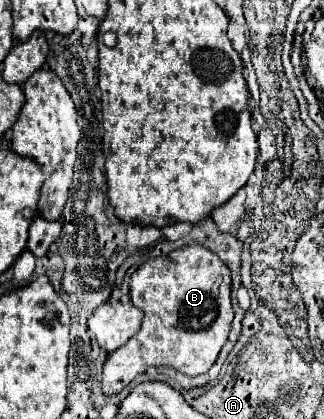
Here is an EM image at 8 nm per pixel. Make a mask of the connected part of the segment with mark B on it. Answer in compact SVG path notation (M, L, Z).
M188 244L166 256L158 256L144 262L130 276L130 298L132 304L144 314L142 326L134 338L130 338L124 346L108 354L102 376L104 394L120 392L126 384L130 384L150 366L170 366L186 376L198 376L212 368L222 346L228 340L230 324L234 318L230 304L230 270L226 264L222 264L218 256L214 256L214 252L206 250L202 244Z

